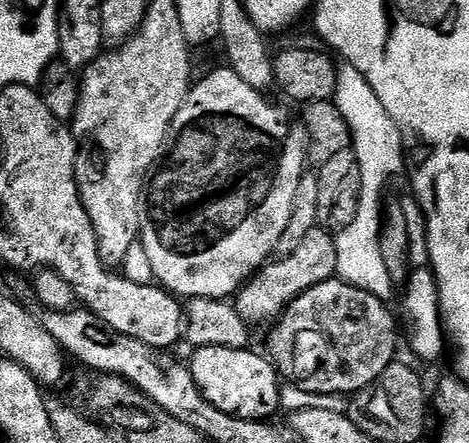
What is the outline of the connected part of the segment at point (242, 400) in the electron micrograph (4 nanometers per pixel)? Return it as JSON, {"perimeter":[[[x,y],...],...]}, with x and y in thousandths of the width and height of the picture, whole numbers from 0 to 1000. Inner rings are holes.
{"perimeter":[[[424,783],[412,795],[416,801],[401,810],[401,826],[426,887],[461,914],[461,923],[514,946],[576,950],[586,944],[582,937],[591,932],[593,916],[603,916],[606,874],[591,826],[565,799],[548,801],[537,790]]]}

